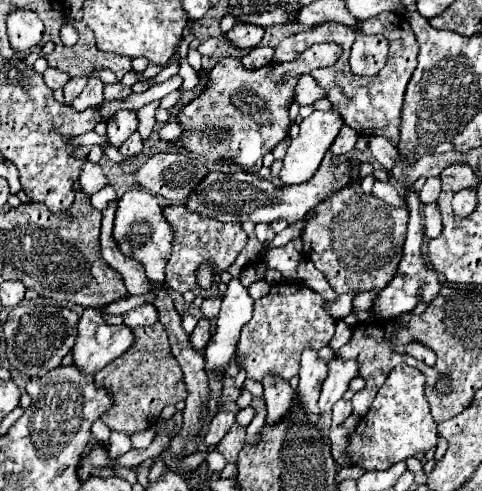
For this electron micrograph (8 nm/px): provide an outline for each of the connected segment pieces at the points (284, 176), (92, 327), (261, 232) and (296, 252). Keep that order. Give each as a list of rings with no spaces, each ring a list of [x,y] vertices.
[[[334,106],[326,112],[316,110],[308,118],[304,118],[300,124],[300,134],[292,140],[292,144],[284,156],[284,166],[280,170],[280,184],[286,186],[286,184],[300,184],[300,182],[310,180],[314,176],[314,172],[318,170],[326,150],[332,146],[334,138],[338,136],[338,130],[342,126],[344,126],[344,120],[340,118],[340,114],[336,112]]]
[[[86,308],[78,322],[72,366],[76,366],[84,376],[92,376],[124,354],[130,344],[132,330],[128,326],[110,326],[102,318],[102,308]]]
[[[264,223],[256,224],[254,231],[258,240],[264,245],[269,245],[275,236],[270,225]]]
[[[290,240],[282,248],[272,248],[272,252],[266,254],[264,264],[268,268],[274,268],[282,272],[282,280],[296,280],[296,264],[302,258],[302,244],[300,240]]]

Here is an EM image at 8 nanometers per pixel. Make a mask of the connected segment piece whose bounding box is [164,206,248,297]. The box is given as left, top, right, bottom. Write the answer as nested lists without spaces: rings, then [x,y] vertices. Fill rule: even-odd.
[[[166,206],[164,208],[164,218],[168,220],[168,224],[174,230],[174,242],[172,242],[172,254],[168,258],[166,264],[166,284],[184,294],[186,290],[194,290],[200,292],[200,286],[196,284],[196,268],[202,262],[210,262],[214,266],[214,275],[216,267],[218,268],[217,276],[214,276],[212,282],[212,295],[209,297],[216,297],[218,295],[218,284],[220,282],[220,275],[227,271],[236,260],[236,256],[242,252],[242,248],[248,242],[246,232],[242,230],[242,224],[234,222],[234,224],[224,224],[206,216],[198,216],[182,206]]]

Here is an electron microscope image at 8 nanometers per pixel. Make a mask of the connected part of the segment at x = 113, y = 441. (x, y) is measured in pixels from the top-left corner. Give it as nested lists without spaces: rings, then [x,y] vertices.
[[[110,432],[110,446],[108,446],[108,452],[110,452],[112,458],[118,458],[118,456],[126,454],[130,448],[132,448],[130,438],[124,436],[124,432]]]

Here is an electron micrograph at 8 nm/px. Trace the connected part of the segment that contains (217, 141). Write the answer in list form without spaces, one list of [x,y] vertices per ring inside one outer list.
[[[314,44],[294,62],[266,64],[258,70],[244,68],[238,58],[222,58],[208,72],[208,86],[204,92],[178,112],[182,136],[172,144],[212,162],[230,160],[242,170],[256,174],[262,166],[264,154],[288,136],[292,124],[288,118],[288,106],[294,98],[296,78],[314,68],[332,66],[340,54],[342,48],[338,44]]]

